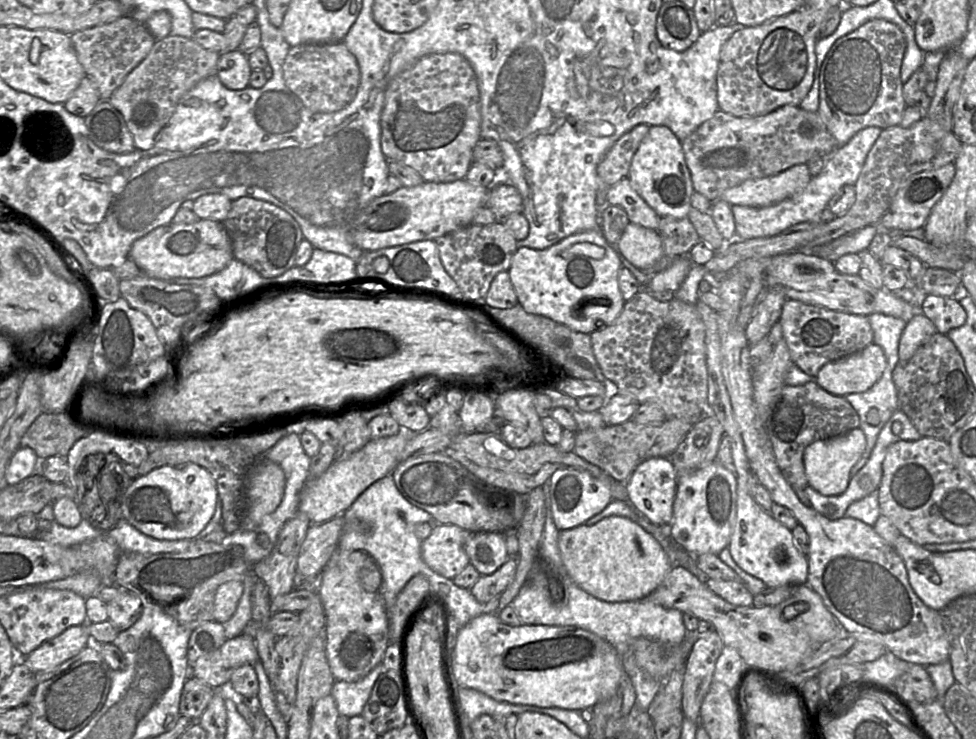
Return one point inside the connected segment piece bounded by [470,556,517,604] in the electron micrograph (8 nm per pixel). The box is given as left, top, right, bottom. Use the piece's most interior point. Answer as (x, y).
(487, 587)

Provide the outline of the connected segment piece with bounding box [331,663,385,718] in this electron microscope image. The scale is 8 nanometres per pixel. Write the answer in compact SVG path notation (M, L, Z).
M379 663L360 681L336 680L331 695L336 702L339 714L349 718L361 715L376 680L383 672L385 672L383 663Z

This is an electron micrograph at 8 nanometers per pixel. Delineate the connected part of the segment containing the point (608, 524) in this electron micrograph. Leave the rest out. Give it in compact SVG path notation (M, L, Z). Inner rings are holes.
M610 516L592 526L580 525L559 533L563 564L575 584L600 600L619 603L643 599L652 593L672 568L659 542L626 517Z

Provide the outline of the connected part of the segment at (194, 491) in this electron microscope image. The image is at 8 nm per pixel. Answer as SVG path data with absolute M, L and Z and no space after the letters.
M195 463L165 465L132 481L121 500L122 519L143 534L159 540L195 539L213 517L218 505L216 482Z

